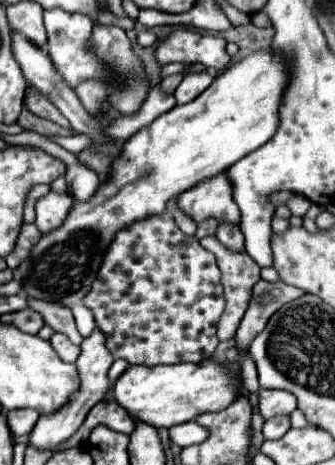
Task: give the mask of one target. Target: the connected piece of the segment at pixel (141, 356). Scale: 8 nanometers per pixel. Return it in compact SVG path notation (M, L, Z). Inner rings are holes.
M148 217L116 233L104 255L98 277L92 283L90 293L84 297L84 305L92 309L98 327L106 335L106 347L114 359L126 359L130 365L174 365L188 361L200 363L218 347L216 323L224 311L224 295L216 257L206 251L196 237L184 235L172 217Z

